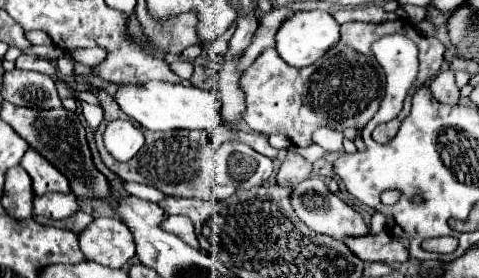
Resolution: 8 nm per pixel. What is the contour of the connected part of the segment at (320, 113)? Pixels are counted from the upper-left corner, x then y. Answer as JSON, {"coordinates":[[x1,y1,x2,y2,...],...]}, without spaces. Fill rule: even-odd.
{"coordinates":[[387,20,379,24,347,22,341,26,341,40,315,64,297,70,289,66,275,48,267,48,249,68,243,70,241,86,247,94,245,124,259,134,283,134,297,146,311,146,313,132,317,128,333,128,343,132,345,128,363,128,375,112,375,56,371,52,371,42,389,32,401,32,415,40,419,46,419,74,415,90,425,86,441,68,445,46,437,38,423,36,407,20]]}

